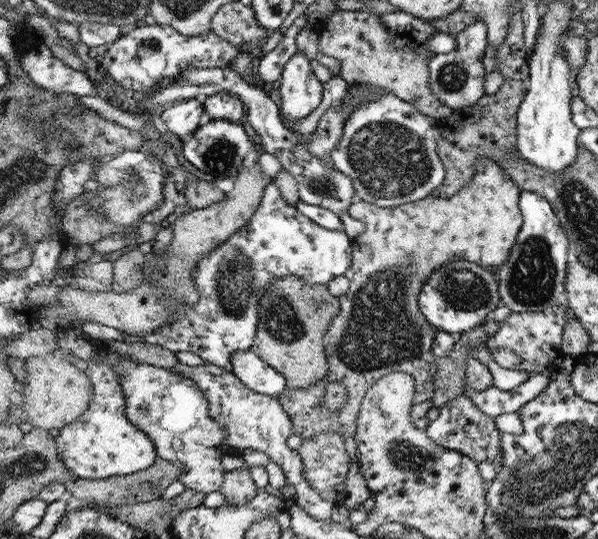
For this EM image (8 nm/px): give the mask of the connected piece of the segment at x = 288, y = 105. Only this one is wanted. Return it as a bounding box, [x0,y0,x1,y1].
[279,50,325,121]

